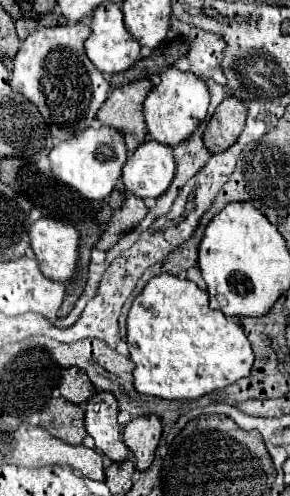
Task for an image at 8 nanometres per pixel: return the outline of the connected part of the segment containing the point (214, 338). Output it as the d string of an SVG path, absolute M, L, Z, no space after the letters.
M170 273L152 277L132 301L126 317L126 343L136 365L134 387L142 395L160 399L198 399L246 377L254 353L242 327L222 311L208 307L206 291Z

